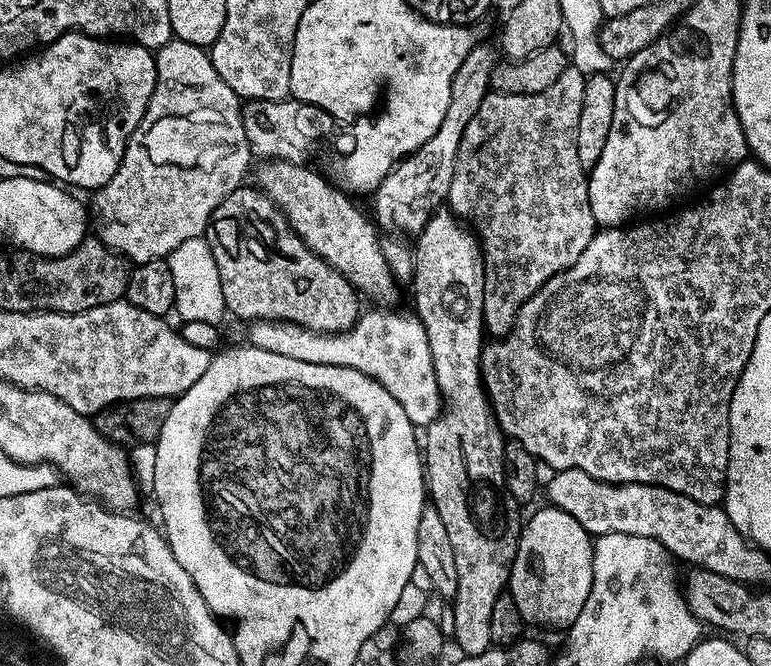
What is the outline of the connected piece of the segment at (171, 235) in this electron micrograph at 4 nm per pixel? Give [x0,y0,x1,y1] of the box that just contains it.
[90,124,212,265]

